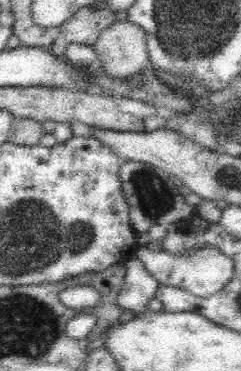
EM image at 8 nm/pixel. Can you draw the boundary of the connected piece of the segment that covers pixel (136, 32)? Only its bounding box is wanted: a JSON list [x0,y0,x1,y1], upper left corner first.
[93,20,150,82]

